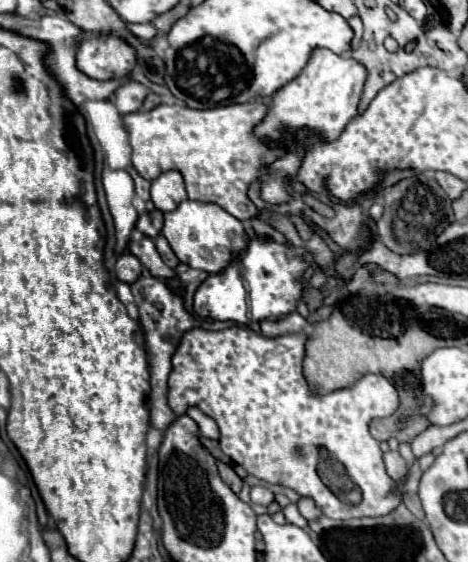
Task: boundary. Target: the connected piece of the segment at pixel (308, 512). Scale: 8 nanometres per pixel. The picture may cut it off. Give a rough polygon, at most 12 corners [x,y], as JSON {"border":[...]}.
{"border":[[300,499],[298,509],[308,521],[320,517],[310,499]]}

